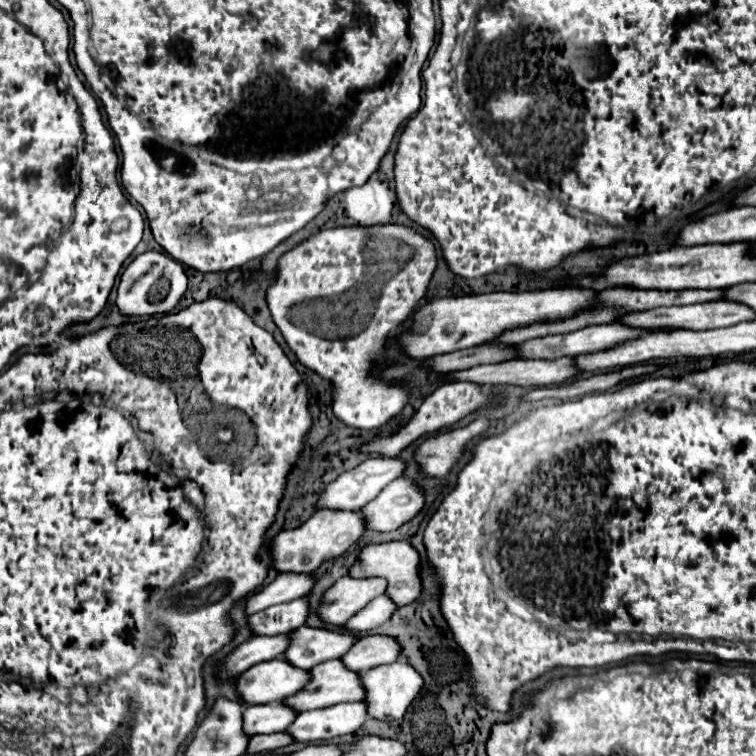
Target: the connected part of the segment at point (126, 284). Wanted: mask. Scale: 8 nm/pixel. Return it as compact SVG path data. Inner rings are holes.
M144 251L124 269L118 285L116 305L124 315L134 315L134 317L168 313L180 301L186 287L188 287L188 277L180 261L158 251Z

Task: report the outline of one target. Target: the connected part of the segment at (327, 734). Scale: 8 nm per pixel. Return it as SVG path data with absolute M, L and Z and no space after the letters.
M364 701L340 703L324 709L304 711L288 727L288 733L296 741L328 741L358 731L366 719L368 707Z

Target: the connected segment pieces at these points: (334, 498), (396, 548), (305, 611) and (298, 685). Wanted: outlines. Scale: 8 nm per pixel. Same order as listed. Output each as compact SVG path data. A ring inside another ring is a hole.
M386 455L370 457L370 459L366 459L364 463L360 463L358 467L354 467L352 471L342 473L334 483L330 483L330 485L326 487L326 491L320 495L318 507L320 507L320 509L360 509L360 507L364 507L366 503L370 503L372 499L376 499L376 495L378 495L388 483L392 483L392 481L398 479L398 477L402 477L404 469L406 469L406 463L404 463L402 459L386 457Z
M390 541L382 545L366 545L354 567L350 569L352 577L384 577L388 579L386 593L398 605L408 605L422 593L422 577L420 577L420 553L406 541Z
M300 597L254 613L250 617L250 627L254 635L278 635L306 625L308 615L310 615L310 597Z
M272 659L244 671L238 679L238 693L250 705L274 703L296 695L308 679L312 679L308 671L292 667L286 659Z

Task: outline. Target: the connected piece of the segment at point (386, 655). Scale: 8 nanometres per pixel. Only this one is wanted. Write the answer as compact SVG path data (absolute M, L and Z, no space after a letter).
M366 635L342 657L342 661L348 669L362 673L382 663L398 661L400 653L402 645L398 639L390 635Z

